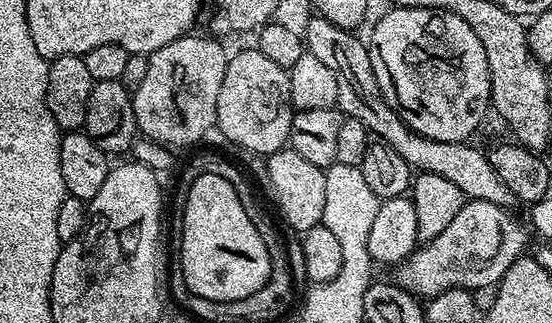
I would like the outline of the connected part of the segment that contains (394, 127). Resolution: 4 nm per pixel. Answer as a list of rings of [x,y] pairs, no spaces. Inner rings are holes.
[[[322,17],[314,18],[307,23],[305,47],[310,55],[318,57],[333,72],[333,78],[337,81],[337,106],[346,118],[361,121],[361,125],[365,125],[365,129],[376,140],[397,149],[397,153],[401,153],[401,157],[405,157],[407,164],[416,172],[437,173],[437,177],[453,181],[453,185],[457,185],[457,189],[461,189],[468,200],[489,201],[508,209],[516,206],[513,189],[509,189],[509,185],[497,177],[497,169],[493,169],[486,150],[478,151],[471,147],[470,142],[449,143],[421,137],[399,116],[392,100],[384,95],[377,81],[377,73],[373,73],[373,61],[369,59],[367,43],[359,40],[354,30],[333,25]]]

